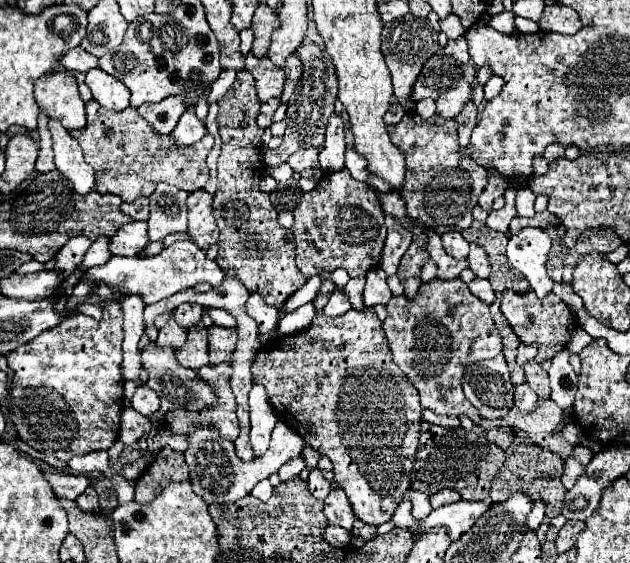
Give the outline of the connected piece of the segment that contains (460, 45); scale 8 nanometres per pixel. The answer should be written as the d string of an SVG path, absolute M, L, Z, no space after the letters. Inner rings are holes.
M462 36L456 38L456 40L448 40L448 44L446 44L446 48L442 48L442 52L450 54L458 62L464 62L464 64L468 62L468 44Z

